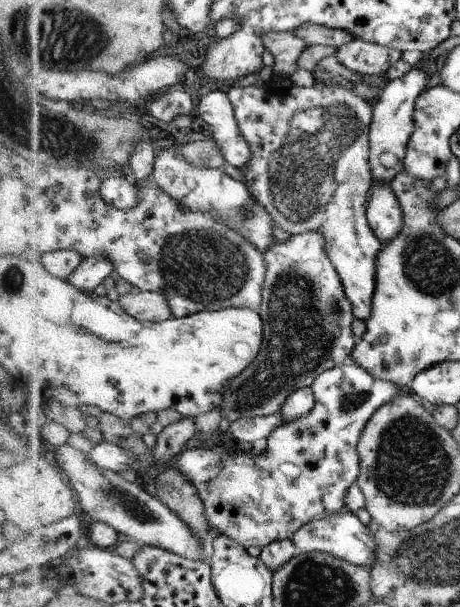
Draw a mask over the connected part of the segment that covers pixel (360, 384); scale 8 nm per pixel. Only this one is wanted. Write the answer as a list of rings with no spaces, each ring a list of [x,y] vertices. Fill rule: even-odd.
[[[346,358],[341,366],[326,370],[312,385],[316,396],[316,405],[306,417],[292,419],[278,426],[278,429],[267,439],[268,446],[263,454],[252,453],[251,449],[230,449],[229,445],[216,448],[186,448],[165,469],[178,467],[199,491],[204,502],[211,529],[232,537],[251,550],[272,546],[278,541],[292,540],[293,535],[305,523],[322,519],[326,515],[338,515],[348,511],[346,508],[346,491],[360,477],[361,457],[358,451],[361,433],[366,423],[377,409],[390,403],[401,393],[398,385],[386,380],[374,379],[366,368],[354,360]]]

